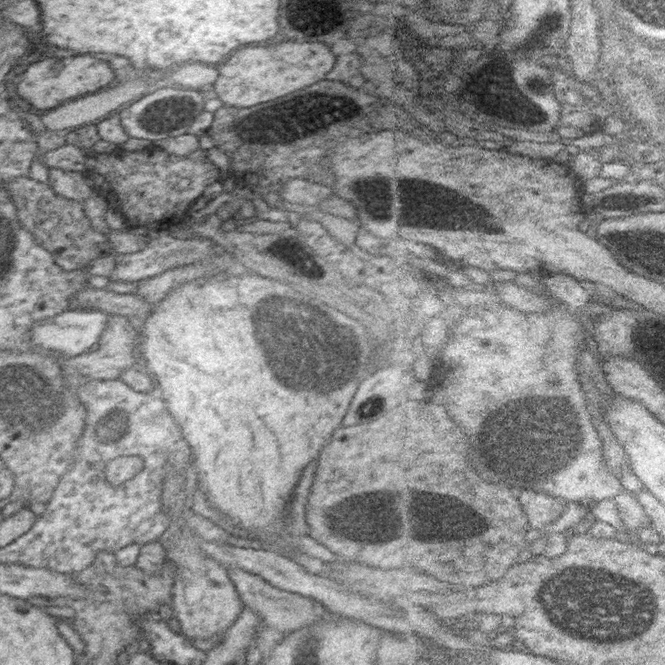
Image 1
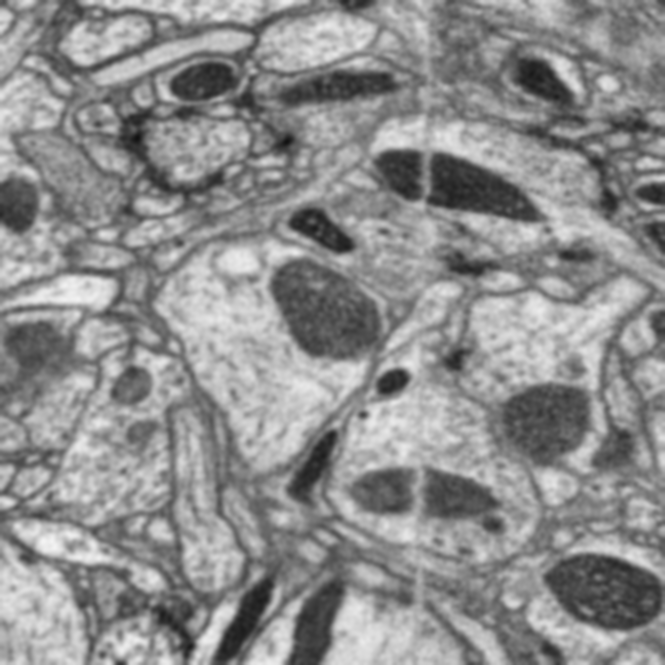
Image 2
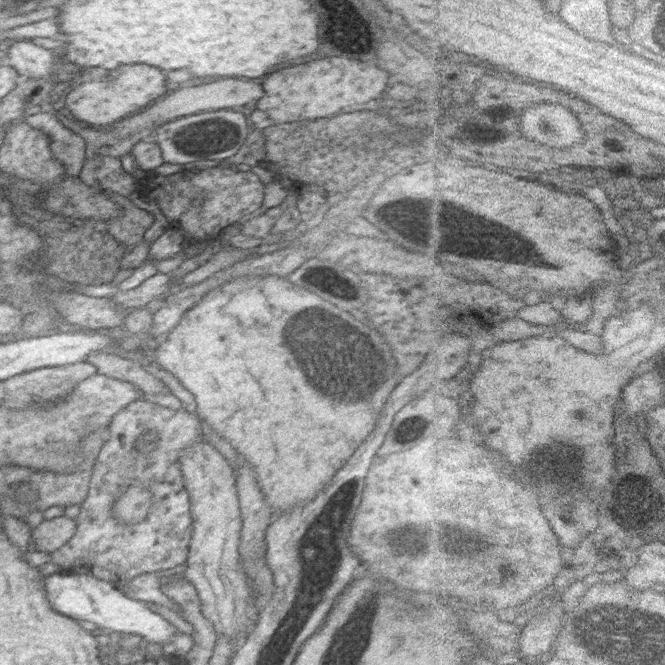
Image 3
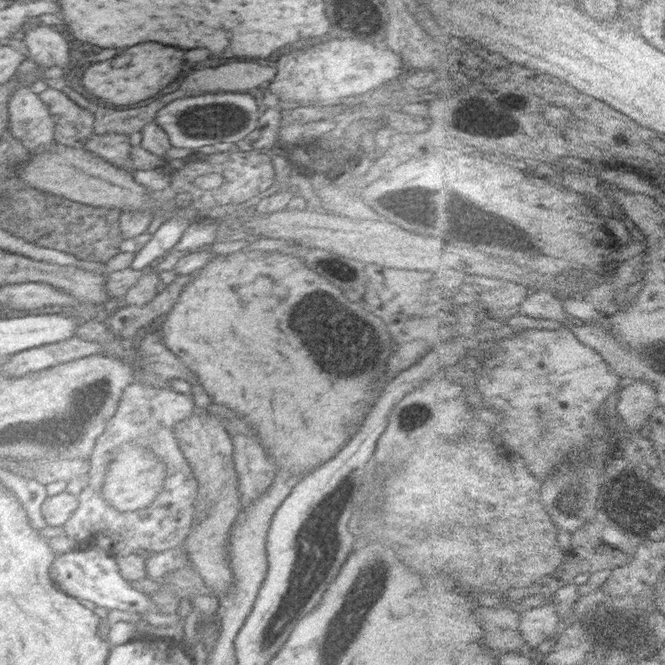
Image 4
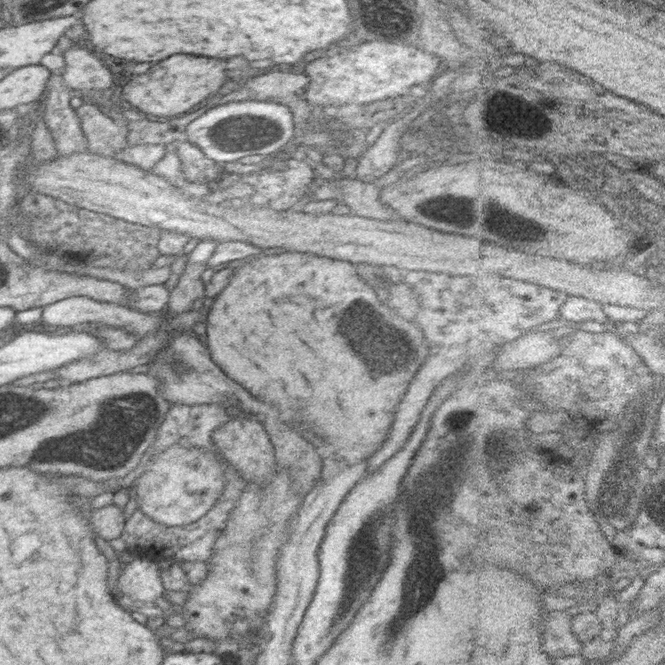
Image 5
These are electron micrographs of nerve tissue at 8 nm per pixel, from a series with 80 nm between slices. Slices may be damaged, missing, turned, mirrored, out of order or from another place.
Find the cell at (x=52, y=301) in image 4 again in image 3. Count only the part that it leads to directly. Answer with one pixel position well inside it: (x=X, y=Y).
(x=3, y=318)

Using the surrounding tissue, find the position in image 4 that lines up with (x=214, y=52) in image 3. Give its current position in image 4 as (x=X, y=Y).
(x=226, y=36)

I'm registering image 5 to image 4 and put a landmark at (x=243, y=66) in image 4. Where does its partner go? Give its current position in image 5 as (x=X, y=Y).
(x=277, y=77)

